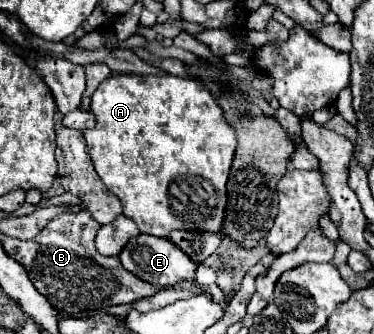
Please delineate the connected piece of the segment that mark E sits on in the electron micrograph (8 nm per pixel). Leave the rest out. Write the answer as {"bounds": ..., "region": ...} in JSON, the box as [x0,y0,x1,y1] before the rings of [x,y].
{"bounds":[118,233,196,287],"region":[[[140,233],[138,237],[130,239],[130,243],[126,243],[126,247],[118,257],[130,273],[134,273],[136,277],[156,287],[168,287],[182,279],[194,279],[194,273],[196,273],[196,263],[192,263],[184,251],[178,251],[178,247],[174,247],[174,243],[170,243],[170,239],[166,237],[152,237],[152,235]]]}

